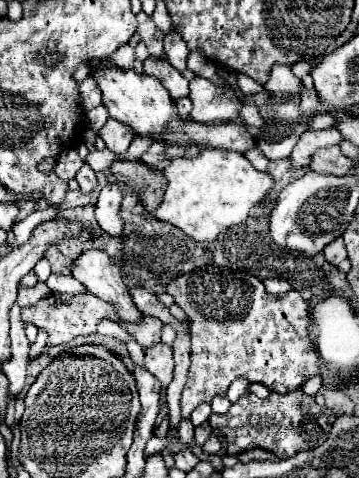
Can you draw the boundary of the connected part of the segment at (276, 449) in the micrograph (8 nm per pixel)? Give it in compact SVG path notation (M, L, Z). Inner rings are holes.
M296 389L294 393L270 393L266 399L260 399L256 395L242 395L238 403L230 407L228 413L224 415L212 415L210 425L214 429L220 429L228 441L226 453L228 455L238 455L246 449L266 449L278 455L280 459L292 457L298 451L304 449L314 449L326 441L332 423L334 423L334 413L328 407L320 407L314 397L306 395L302 389Z

